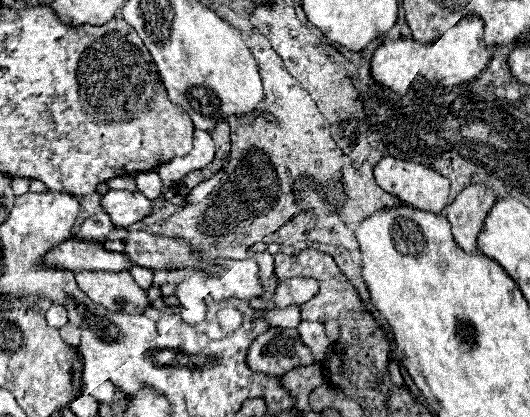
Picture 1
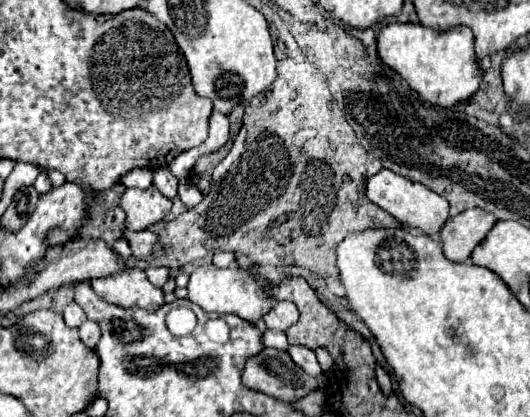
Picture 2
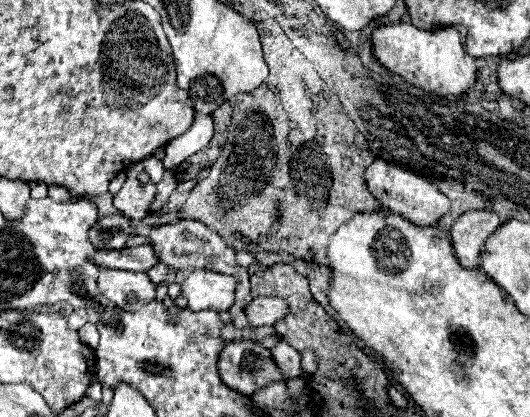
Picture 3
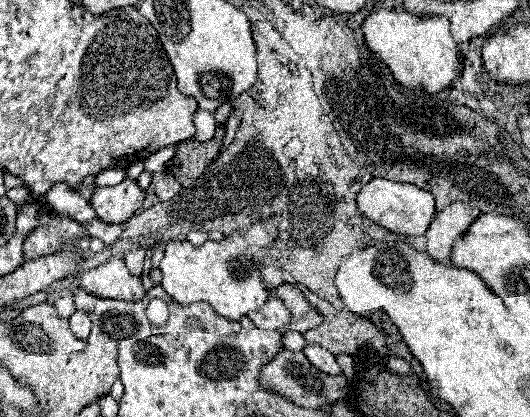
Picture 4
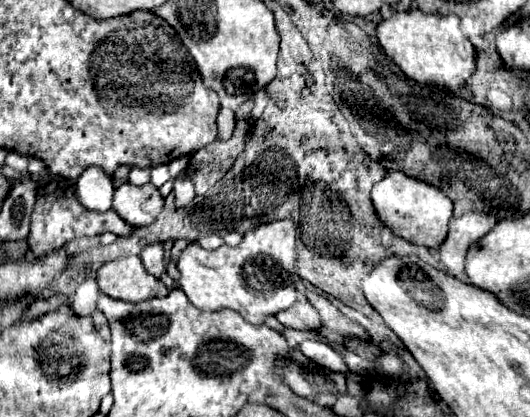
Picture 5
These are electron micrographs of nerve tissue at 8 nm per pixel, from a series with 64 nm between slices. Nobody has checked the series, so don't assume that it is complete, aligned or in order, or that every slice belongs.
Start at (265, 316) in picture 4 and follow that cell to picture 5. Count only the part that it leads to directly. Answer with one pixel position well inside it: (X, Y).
(303, 318)

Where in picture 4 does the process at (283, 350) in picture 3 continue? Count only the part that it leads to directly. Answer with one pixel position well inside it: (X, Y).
(321, 358)

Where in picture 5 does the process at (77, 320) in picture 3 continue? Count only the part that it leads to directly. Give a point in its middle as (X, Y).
(85, 303)

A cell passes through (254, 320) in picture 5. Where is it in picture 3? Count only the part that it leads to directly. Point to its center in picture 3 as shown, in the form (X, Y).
(207, 290)

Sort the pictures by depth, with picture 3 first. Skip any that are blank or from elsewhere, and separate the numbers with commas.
3, 1, 2, 4, 5

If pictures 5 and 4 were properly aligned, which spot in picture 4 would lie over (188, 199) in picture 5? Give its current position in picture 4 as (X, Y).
(167, 194)

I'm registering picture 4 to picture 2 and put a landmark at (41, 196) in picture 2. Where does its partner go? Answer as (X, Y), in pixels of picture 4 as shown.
(14, 206)

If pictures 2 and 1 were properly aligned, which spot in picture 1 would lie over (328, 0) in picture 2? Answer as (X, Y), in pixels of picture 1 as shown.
(320, 18)

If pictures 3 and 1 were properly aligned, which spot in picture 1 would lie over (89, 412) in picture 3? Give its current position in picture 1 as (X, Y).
(97, 400)

